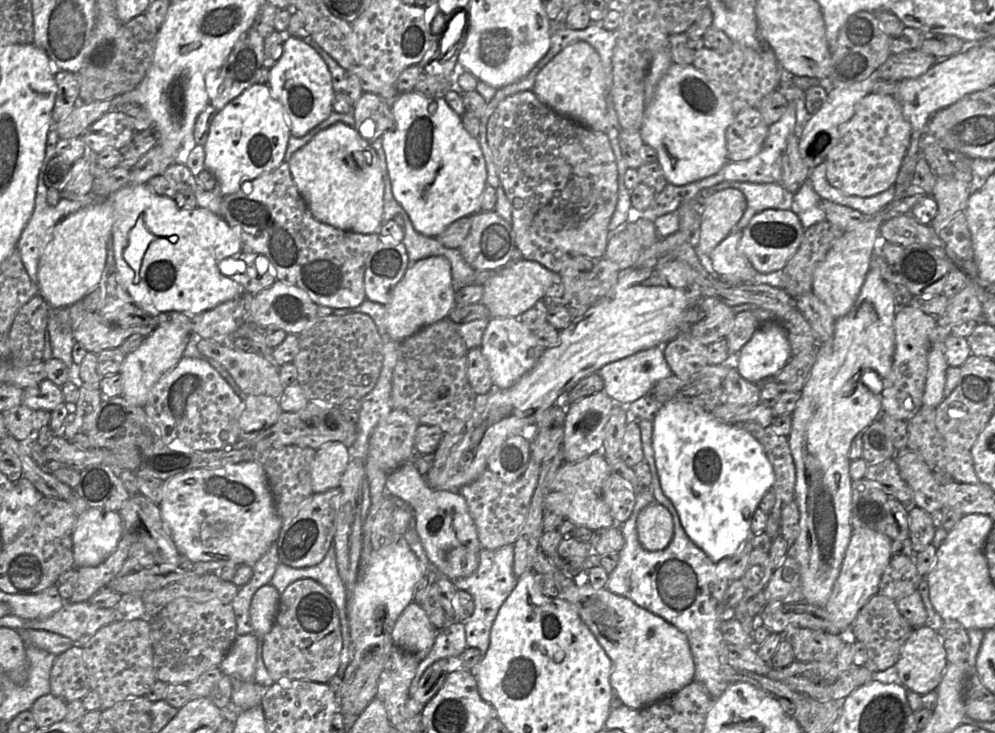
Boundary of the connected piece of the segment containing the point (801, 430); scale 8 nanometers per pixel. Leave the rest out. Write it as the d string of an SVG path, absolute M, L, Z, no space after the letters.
M871 261L871 267L852 309L835 320L833 337L825 343L818 343L815 364L792 413L792 430L787 438L796 472L794 500L800 513L799 535L794 543L795 557L800 566L803 598L810 605L826 605L852 535L853 480L849 472L849 451L856 435L863 433L882 413L881 394L869 389L862 377L865 371L872 370L882 380L891 372L895 349L894 320L898 308L880 269L873 267Z

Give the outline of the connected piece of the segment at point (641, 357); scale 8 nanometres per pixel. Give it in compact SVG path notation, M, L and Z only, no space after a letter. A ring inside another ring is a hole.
M655 346L639 351L631 356L604 365L597 373L604 382L604 392L616 404L629 405L637 399L651 393L653 386L660 380L672 376L668 366L663 346Z

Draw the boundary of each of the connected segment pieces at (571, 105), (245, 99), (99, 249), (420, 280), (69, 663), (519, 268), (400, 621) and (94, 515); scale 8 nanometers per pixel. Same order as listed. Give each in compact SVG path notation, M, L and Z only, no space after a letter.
M587 42L569 44L537 74L532 92L560 115L567 116L596 132L606 133L608 125L605 79L601 59Z
M254 83L216 112L204 145L205 169L213 174L223 196L233 194L241 189L244 182L252 181L274 170L284 161L290 135L281 102L273 95L268 84Z
M107 199L73 212L50 232L38 264L39 293L52 309L61 309L82 300L93 292L106 265L115 210Z
M430 256L412 262L393 290L391 301L385 305L385 328L388 336L402 342L422 328L447 318L456 306L456 288L451 264L444 256Z
M73 646L56 657L50 673L51 693L71 702L91 690L82 647Z
M530 260L510 262L497 270L483 285L481 303L489 311L490 318L518 317L542 299L548 288L560 281L559 274L548 270L540 263Z
M412 601L397 619L391 636L396 647L421 662L432 650L437 633L423 608Z
M89 507L79 514L72 536L75 568L104 562L115 551L122 535L123 523L117 511Z

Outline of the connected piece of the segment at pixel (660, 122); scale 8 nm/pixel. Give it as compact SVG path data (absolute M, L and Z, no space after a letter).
M673 63L658 83L653 100L645 108L640 133L644 143L656 150L658 163L668 183L683 186L718 173L728 162L726 130L735 115L725 94L702 71L693 65Z

